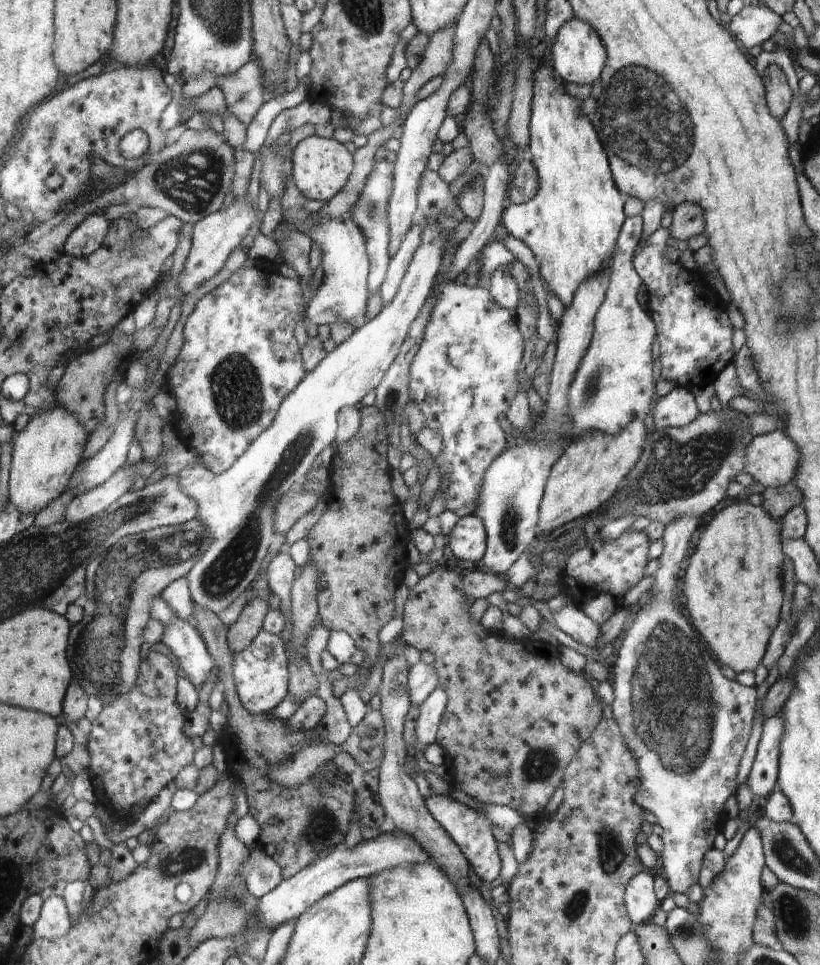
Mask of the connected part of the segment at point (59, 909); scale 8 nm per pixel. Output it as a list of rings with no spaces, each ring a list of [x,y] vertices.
[[[52,894],[45,900],[40,920],[35,924],[35,936],[56,940],[70,934],[75,927],[67,900]]]

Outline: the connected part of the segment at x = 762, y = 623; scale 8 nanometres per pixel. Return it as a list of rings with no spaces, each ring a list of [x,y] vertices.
[[[742,500],[718,512],[705,525],[696,544],[690,562],[684,567],[684,589],[686,608],[694,626],[698,626],[698,634],[709,644],[710,650],[718,655],[722,666],[730,666],[734,672],[750,670],[754,672],[764,654],[768,652],[774,629],[778,626],[780,606],[782,606],[782,543],[780,542],[781,524],[772,518],[760,505]]]

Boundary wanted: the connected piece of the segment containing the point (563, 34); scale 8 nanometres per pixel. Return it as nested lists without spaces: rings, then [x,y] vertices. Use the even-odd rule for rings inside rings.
[[[576,16],[565,26],[562,26],[556,40],[549,48],[548,54],[549,61],[560,80],[574,82],[574,84],[592,84],[600,76],[604,64],[608,64],[607,50],[604,50],[600,37],[601,35],[597,33],[593,26]]]

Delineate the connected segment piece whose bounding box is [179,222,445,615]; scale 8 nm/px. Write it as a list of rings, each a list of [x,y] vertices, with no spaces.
[[[439,223],[424,224],[420,244],[412,255],[393,299],[373,319],[354,330],[344,342],[336,345],[334,350],[326,353],[316,368],[306,373],[304,380],[286,396],[273,424],[256,441],[252,442],[245,453],[224,474],[217,475],[212,469],[202,465],[186,467],[179,473],[179,483],[183,491],[199,502],[198,518],[205,522],[206,526],[209,526],[210,534],[214,535],[214,544],[210,547],[210,552],[205,554],[187,576],[191,584],[193,599],[198,605],[222,615],[231,603],[250,588],[262,572],[260,568],[265,562],[268,546],[274,541],[274,507],[278,499],[292,489],[294,482],[305,480],[316,456],[335,440],[338,411],[344,405],[360,405],[362,398],[370,390],[374,390],[384,378],[391,362],[394,362],[399,353],[412,321],[420,314],[420,309],[431,295],[439,274],[444,245],[445,234]]]

